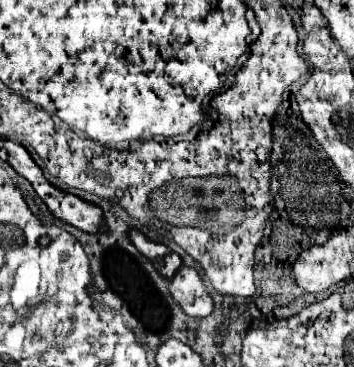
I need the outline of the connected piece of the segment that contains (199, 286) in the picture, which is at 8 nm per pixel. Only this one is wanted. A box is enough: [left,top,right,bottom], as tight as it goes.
[169,266,213,318]

